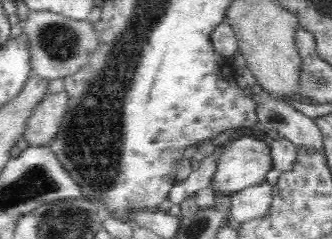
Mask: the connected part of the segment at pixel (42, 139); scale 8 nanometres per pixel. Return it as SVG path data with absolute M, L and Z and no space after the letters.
M51 92L37 105L24 132L31 146L47 146L55 138L68 110L68 92Z

